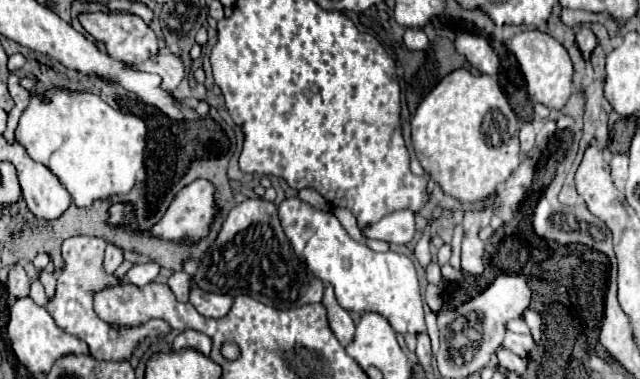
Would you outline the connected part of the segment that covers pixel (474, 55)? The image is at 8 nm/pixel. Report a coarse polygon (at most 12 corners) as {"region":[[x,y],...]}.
{"region":[[461,33],[455,49],[481,73],[497,75],[499,57],[485,37]]}

